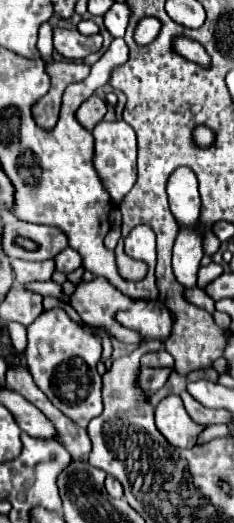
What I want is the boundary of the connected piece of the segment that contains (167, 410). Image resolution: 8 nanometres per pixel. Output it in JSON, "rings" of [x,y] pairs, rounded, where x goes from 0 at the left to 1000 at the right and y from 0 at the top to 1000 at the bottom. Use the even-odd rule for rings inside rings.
{"rings":[[[709,757],[667,776],[667,818],[752,857],[821,857],[838,834],[872,822],[795,792],[769,757]]]}

